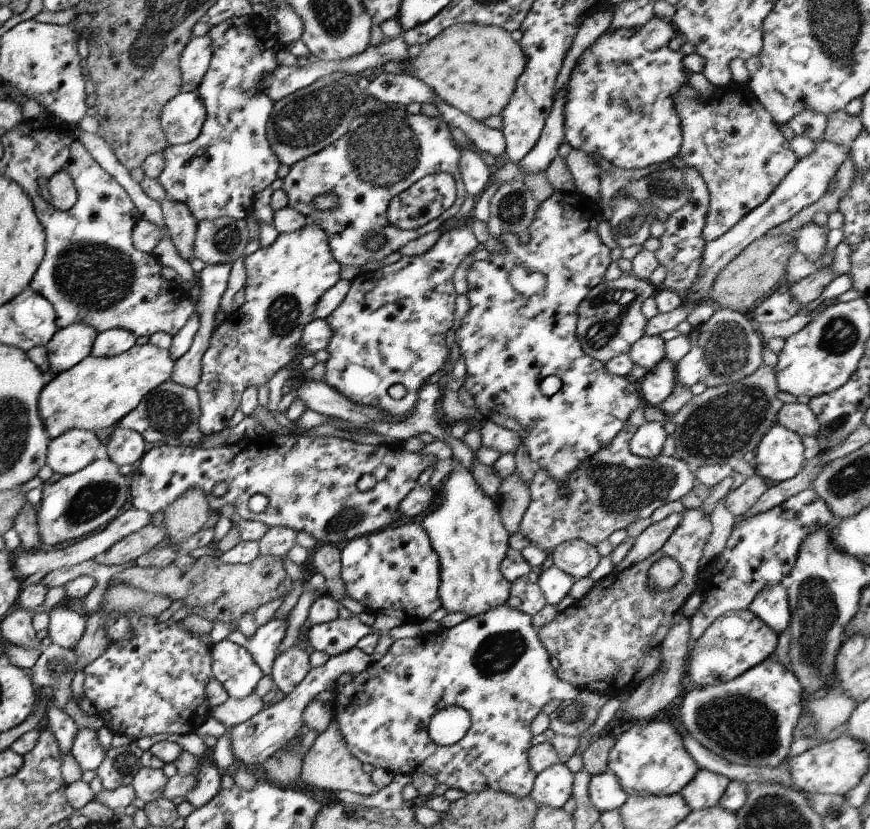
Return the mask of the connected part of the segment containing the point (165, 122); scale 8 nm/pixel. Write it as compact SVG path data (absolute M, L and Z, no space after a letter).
M196 91L177 93L161 109L158 119L169 145L182 145L197 138L205 120L204 106Z

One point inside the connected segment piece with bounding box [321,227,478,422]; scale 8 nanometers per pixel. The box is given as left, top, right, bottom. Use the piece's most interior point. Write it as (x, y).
(389, 329)

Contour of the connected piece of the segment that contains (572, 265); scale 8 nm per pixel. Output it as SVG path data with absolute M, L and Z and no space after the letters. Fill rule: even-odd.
M577 190L553 191L536 208L527 228L527 244L519 244L516 234L500 234L497 240L503 251L489 253L484 260L473 261L469 265L465 293L469 309L455 331L455 342L465 363L462 386L473 397L473 407L483 415L484 421L517 433L528 457L558 483L563 483L586 458L605 448L625 426L629 414L641 406L634 380L609 374L604 363L583 352L575 336L577 305L590 288L604 280L603 274L611 262L609 249L601 243L595 231L605 215L597 201ZM515 265L543 273L546 283L542 293L524 297L513 290L508 272ZM549 374L557 376L561 386L553 395L544 396L539 391L539 381Z

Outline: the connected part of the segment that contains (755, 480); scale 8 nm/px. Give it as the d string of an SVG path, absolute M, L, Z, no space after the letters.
M754 474L733 491L729 491L724 498L724 507L735 517L739 518L755 504L757 498L761 496L769 487L759 475Z

